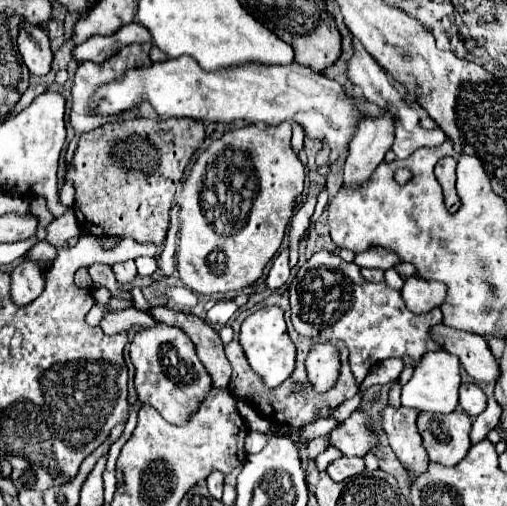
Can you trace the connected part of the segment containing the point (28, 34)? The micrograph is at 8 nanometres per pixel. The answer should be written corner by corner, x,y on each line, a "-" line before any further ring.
25,27
19,35
19,51
23,63
33,75
47,75
51,69
53,53
49,49
49,37
45,27

